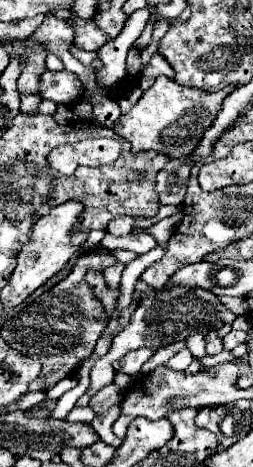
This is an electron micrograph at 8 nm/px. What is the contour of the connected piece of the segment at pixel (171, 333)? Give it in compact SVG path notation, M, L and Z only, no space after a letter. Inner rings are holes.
M144 285L144 289L138 291L138 293L144 293L138 309L134 311L128 327L118 337L114 337L110 351L94 363L94 367L90 371L90 379L92 379L90 389L76 401L76 406L86 407L90 397L96 391L100 391L102 387L112 383L112 375L114 375L112 363L116 359L122 359L128 351L140 349L140 347L158 349L158 347L170 345L174 341L184 341L192 331L200 331L202 335L206 335L208 331L220 329L224 323L232 323L236 319L236 315L232 315L218 301L218 297L214 293L208 293L208 291L202 291L202 289L196 289L196 291L188 291L188 289L162 289L162 291L156 291L148 285Z

